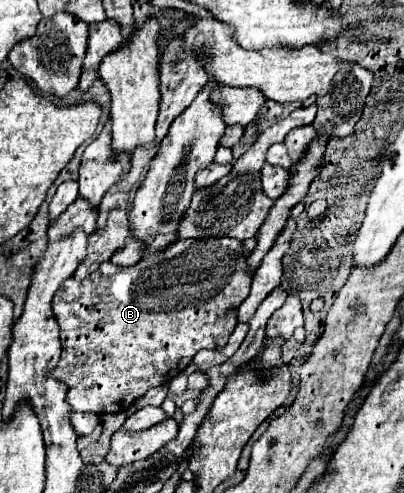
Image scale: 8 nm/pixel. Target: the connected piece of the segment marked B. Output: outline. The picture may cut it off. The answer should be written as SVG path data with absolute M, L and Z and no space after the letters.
M212 237L212 239L184 239L184 241L176 241L170 247L150 253L146 257L142 257L134 267L120 267L114 265L112 261L104 261L100 263L100 267L88 275L82 281L76 279L68 279L60 285L60 289L54 295L52 301L52 309L54 309L54 317L60 325L60 341L62 341L62 353L60 353L60 361L58 365L50 371L50 375L56 381L62 381L68 387L66 393L66 401L74 411L90 411L90 413L116 413L116 411L126 411L132 401L136 401L138 397L142 397L150 387L158 387L158 385L166 385L176 373L184 371L190 361L192 355L200 349L220 349L228 343L230 333L234 331L236 323L238 323L238 307L240 303L248 297L250 293L250 285L252 285L252 273L248 269L246 263L246 253L244 253L244 245L240 239L232 239L232 237Z

